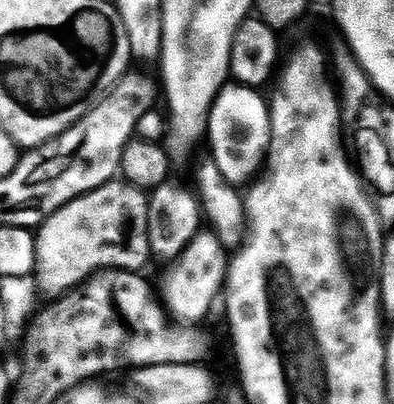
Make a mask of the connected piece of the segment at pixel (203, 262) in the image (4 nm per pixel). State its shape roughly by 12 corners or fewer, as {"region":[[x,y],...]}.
{"region":[[202,231],[165,281],[176,320],[206,320],[227,284],[231,257]]}

